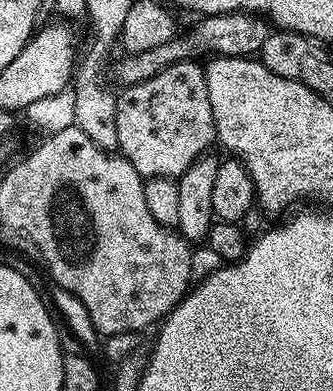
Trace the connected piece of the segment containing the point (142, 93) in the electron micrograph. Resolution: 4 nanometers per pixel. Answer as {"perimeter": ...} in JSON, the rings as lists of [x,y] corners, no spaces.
{"perimeter":[[[198,61],[177,63],[156,77],[148,77],[148,81],[140,81],[136,85],[125,88],[117,96],[116,133],[118,148],[122,156],[140,173],[143,180],[172,179],[177,180],[195,163],[201,155],[215,146],[214,118],[212,117],[212,101],[208,101],[208,85],[203,64]]]}

